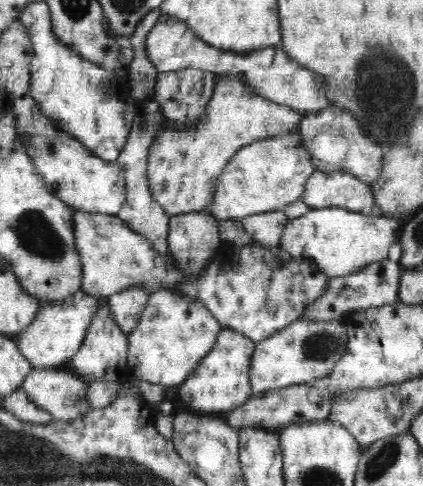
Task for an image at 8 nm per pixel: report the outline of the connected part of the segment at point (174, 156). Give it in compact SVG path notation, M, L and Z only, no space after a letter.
M238 75L218 76L210 103L194 128L171 128L166 120L148 154L147 179L151 197L172 218L208 210L218 186L218 177L230 158L248 144L296 132L302 114L285 105L258 96Z

